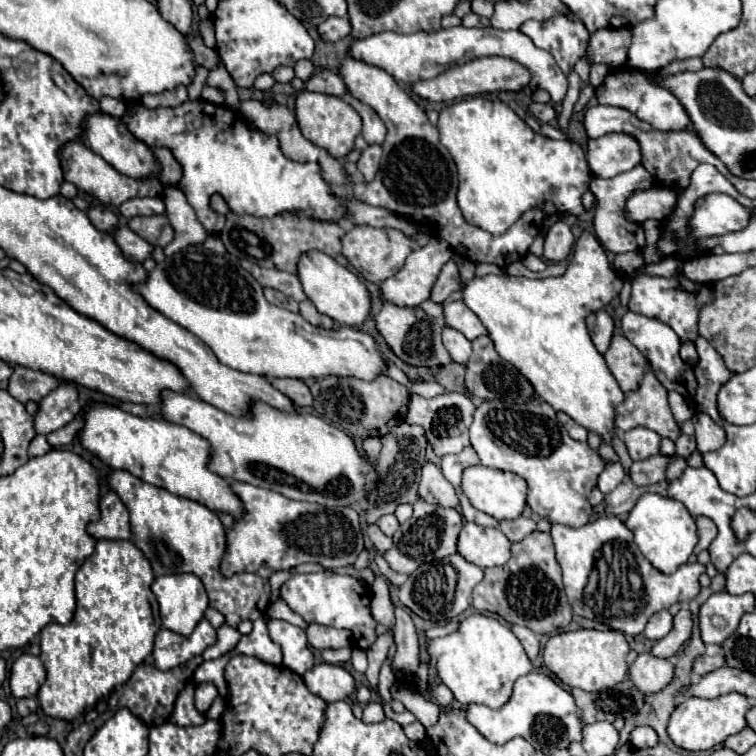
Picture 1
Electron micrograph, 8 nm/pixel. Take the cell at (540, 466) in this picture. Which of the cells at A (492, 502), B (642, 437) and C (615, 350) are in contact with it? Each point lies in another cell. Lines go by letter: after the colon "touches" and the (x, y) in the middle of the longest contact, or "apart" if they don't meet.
A: touches (512, 472)
B: apart
C: apart

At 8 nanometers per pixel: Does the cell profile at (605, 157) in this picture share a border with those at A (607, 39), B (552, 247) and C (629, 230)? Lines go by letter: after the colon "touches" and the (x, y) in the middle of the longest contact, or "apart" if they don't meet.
A: apart
B: apart
C: touches (617, 174)

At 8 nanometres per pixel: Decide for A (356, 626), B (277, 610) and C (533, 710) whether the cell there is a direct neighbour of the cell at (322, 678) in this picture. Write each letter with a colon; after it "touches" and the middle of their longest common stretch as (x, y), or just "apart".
A: apart
B: apart
C: apart

